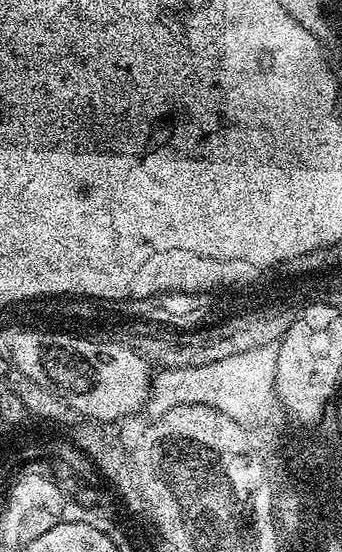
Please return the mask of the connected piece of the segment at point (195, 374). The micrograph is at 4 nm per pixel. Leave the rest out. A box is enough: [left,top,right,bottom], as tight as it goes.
[149,341,279,423]

